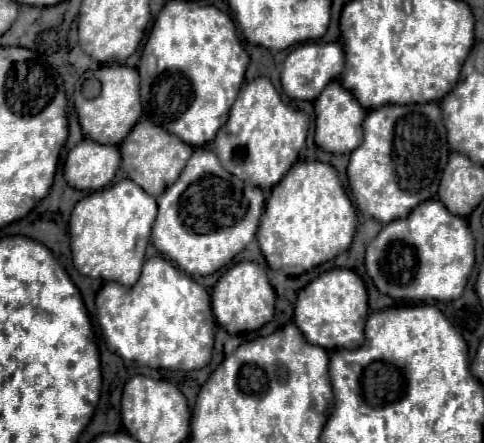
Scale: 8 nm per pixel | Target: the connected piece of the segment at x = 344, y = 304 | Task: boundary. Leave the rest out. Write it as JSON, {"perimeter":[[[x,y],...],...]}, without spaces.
{"perimeter":[[[333,268],[313,282],[309,282],[297,296],[295,324],[301,328],[303,336],[317,346],[327,350],[333,348],[359,348],[365,340],[365,322],[369,316],[367,290],[363,280],[347,268]]]}

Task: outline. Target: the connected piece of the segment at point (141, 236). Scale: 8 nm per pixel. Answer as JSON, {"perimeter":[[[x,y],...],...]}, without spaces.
{"perimeter":[[[129,178],[119,180],[109,188],[91,192],[87,198],[77,202],[71,212],[71,252],[75,268],[83,276],[133,286],[141,276],[145,248],[149,244],[155,216],[155,198]]]}

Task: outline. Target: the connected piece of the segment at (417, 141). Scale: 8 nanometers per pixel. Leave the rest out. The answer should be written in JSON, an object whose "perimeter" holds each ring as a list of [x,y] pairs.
{"perimeter":[[[433,102],[409,106],[387,104],[367,114],[363,132],[363,144],[351,152],[347,166],[349,186],[357,208],[383,224],[407,218],[417,204],[437,194],[447,164],[447,132],[441,122],[439,106]]]}

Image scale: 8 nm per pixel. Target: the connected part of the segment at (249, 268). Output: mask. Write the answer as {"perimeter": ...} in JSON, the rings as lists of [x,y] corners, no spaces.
{"perimeter":[[[239,262],[239,264],[231,266],[215,284],[211,300],[213,300],[213,314],[215,314],[217,322],[229,334],[253,332],[273,320],[275,290],[271,288],[263,268],[255,262]]]}

